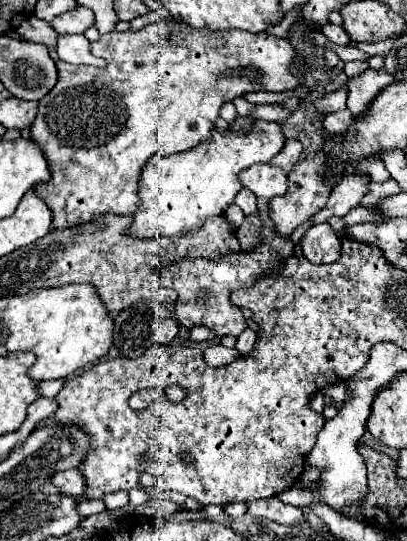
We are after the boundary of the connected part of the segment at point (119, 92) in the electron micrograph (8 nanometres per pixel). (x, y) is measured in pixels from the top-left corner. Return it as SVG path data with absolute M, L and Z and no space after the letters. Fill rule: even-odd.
M29 17L25 19L17 33L25 39L25 41L39 41L39 43L45 43L49 47L49 55L51 59L57 63L57 69L59 69L59 81L57 85L39 101L39 111L37 111L37 119L33 123L33 127L29 129L31 131L31 141L35 141L39 145L39 149L43 151L47 163L49 163L49 171L51 171L51 179L47 183L43 183L41 187L37 187L37 195L41 199L45 199L45 203L49 205L49 209L53 211L53 229L65 229L67 225L77 225L77 223L85 223L89 219L93 219L95 215L99 213L121 213L121 215L133 215L139 207L139 181L141 181L141 171L145 167L145 163L153 157L153 155L169 156L173 153L179 153L179 151L187 151L191 147L195 147L197 143L201 143L201 139L209 139L211 135L211 129L213 129L213 121L217 119L217 113L221 109L221 105L225 101L233 101L235 97L241 97L245 93L251 93L251 91L273 91L273 93L283 93L283 91L289 91L289 89L297 89L297 87L303 87L305 85L305 77L307 77L307 69L305 67L299 67L299 75L295 77L291 73L291 63L295 61L295 47L287 41L287 39L279 39L275 35L267 35L267 33L261 33L261 35L253 35L253 33L247 33L247 31L241 31L241 29L227 29L227 31L209 31L209 29L193 29L181 21L175 21L175 19L165 19L161 23L153 23L153 25L147 25L143 27L141 31L133 33L133 31L123 31L123 33L107 33L107 35L101 35L97 41L91 43L91 53L95 57L101 57L105 59L105 67L91 67L91 65L71 65L71 63L65 63L57 57L57 33L55 29L47 23L47 21L41 21L39 17ZM247 67L253 67L253 71L257 71L257 77L255 79L249 79L245 75L233 75L235 71L239 69L247 69Z

